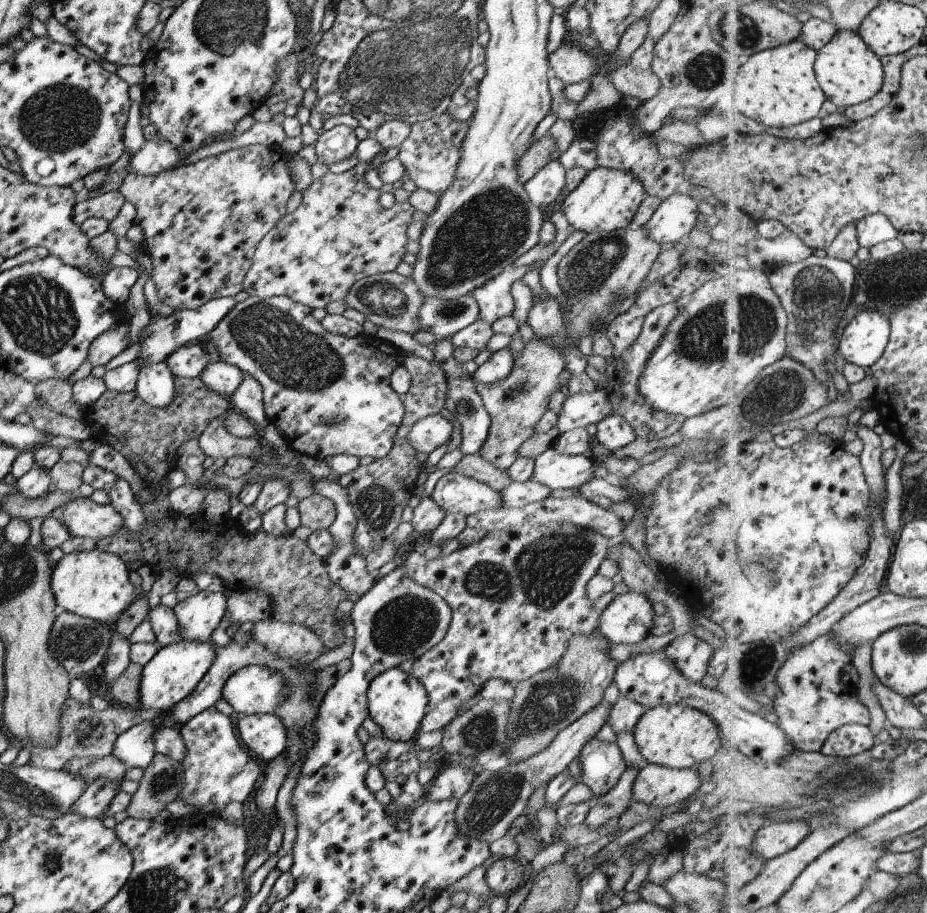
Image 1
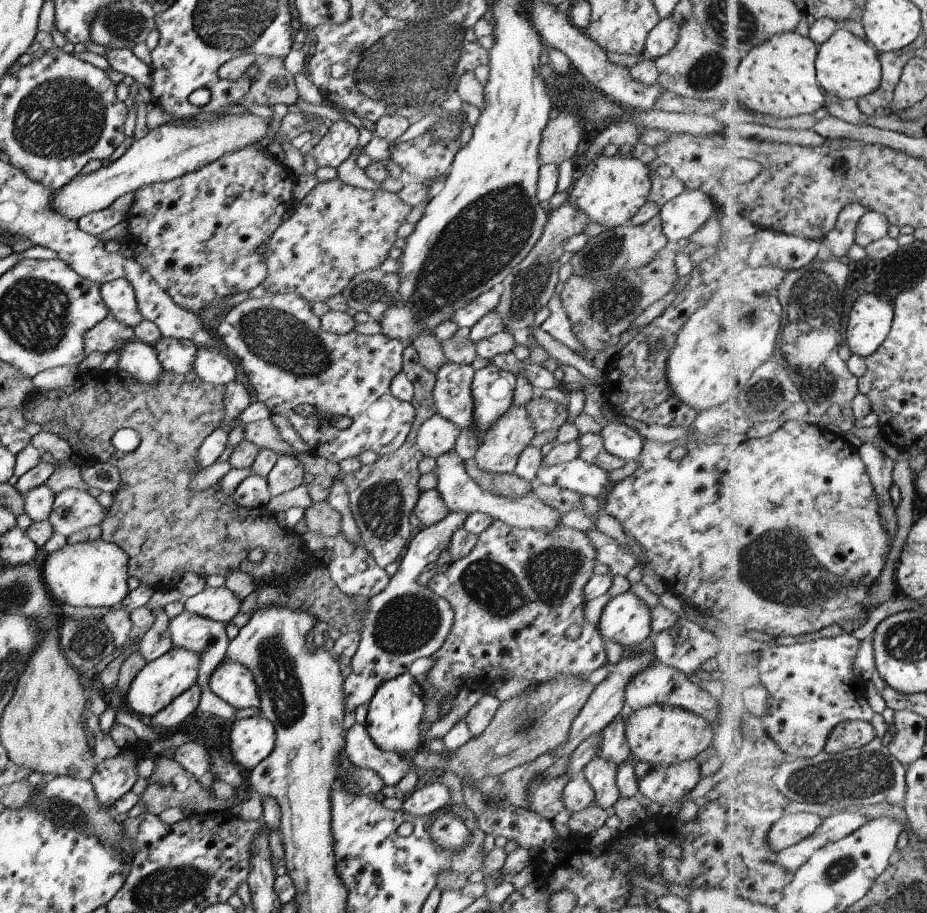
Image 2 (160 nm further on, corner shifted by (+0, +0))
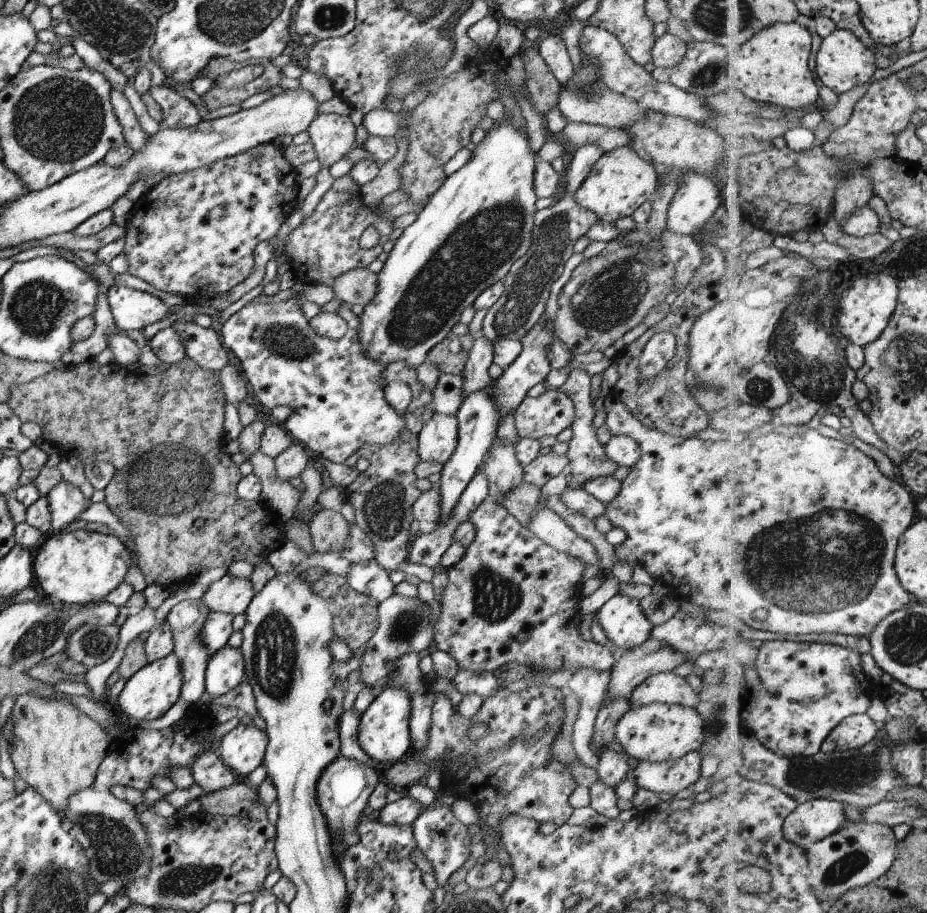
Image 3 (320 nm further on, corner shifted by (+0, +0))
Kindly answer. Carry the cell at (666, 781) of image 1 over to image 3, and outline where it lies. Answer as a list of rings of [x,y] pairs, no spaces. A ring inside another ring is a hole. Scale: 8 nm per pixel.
[[[688,752],[674,761],[639,761],[632,772],[634,784],[658,794],[682,793],[700,777],[700,754]]]

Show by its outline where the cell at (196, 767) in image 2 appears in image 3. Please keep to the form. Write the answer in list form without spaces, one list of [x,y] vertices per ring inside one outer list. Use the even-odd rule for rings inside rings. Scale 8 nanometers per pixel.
[[[211,751],[196,757],[189,769],[194,783],[202,788],[201,795],[214,793],[235,783],[234,772],[229,771]]]

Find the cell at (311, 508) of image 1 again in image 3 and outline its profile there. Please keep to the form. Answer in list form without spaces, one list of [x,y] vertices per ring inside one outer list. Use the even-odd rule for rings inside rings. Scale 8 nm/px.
[[[321,509],[307,522],[311,544],[317,552],[341,552],[348,539],[348,522],[339,511]]]

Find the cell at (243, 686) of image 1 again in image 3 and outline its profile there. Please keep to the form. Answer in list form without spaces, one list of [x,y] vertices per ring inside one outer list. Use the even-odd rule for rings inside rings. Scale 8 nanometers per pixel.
[[[223,645],[209,656],[204,670],[204,690],[212,697],[235,688],[244,678],[242,654],[239,648]]]

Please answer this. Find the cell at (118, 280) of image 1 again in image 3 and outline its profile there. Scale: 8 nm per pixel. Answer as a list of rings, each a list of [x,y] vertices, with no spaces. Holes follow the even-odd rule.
[[[111,284],[107,288],[106,295],[113,322],[120,331],[135,330],[135,328],[142,330],[147,324],[161,320],[168,311],[168,306],[165,306],[159,298],[127,287],[116,287]]]

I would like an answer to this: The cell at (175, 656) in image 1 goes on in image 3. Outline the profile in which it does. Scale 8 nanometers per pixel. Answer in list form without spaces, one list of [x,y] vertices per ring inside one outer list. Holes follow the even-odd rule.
[[[171,652],[167,656],[143,665],[132,674],[120,691],[116,703],[131,723],[152,721],[163,716],[180,696],[182,676],[179,661]]]

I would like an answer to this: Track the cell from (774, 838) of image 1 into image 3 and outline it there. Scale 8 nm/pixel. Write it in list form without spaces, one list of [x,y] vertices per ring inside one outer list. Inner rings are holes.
[[[813,799],[798,805],[797,810],[788,816],[784,833],[790,841],[805,848],[837,832],[847,822],[845,803]]]

